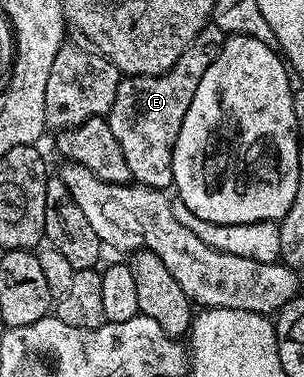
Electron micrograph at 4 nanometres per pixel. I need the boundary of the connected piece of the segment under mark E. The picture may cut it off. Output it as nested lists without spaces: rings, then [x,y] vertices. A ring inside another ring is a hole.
[[[211,25],[204,27],[198,37],[178,57],[176,64],[164,75],[129,75],[121,78],[118,93],[114,93],[114,105],[106,116],[110,129],[114,129],[114,137],[118,137],[118,145],[126,157],[126,165],[130,165],[130,173],[135,182],[143,187],[153,187],[167,192],[173,186],[172,156],[174,145],[178,141],[178,133],[182,129],[182,121],[186,117],[186,109],[190,109],[190,101],[194,101],[194,93],[206,74],[206,69],[214,65],[218,53],[222,49],[226,36],[222,29]]]

